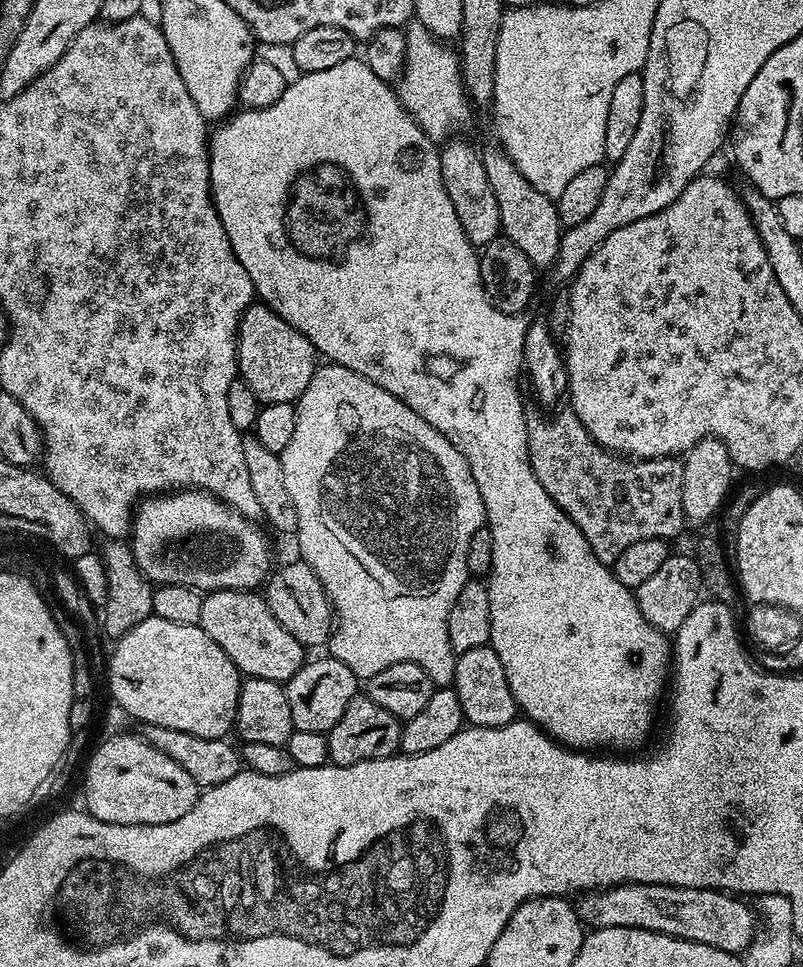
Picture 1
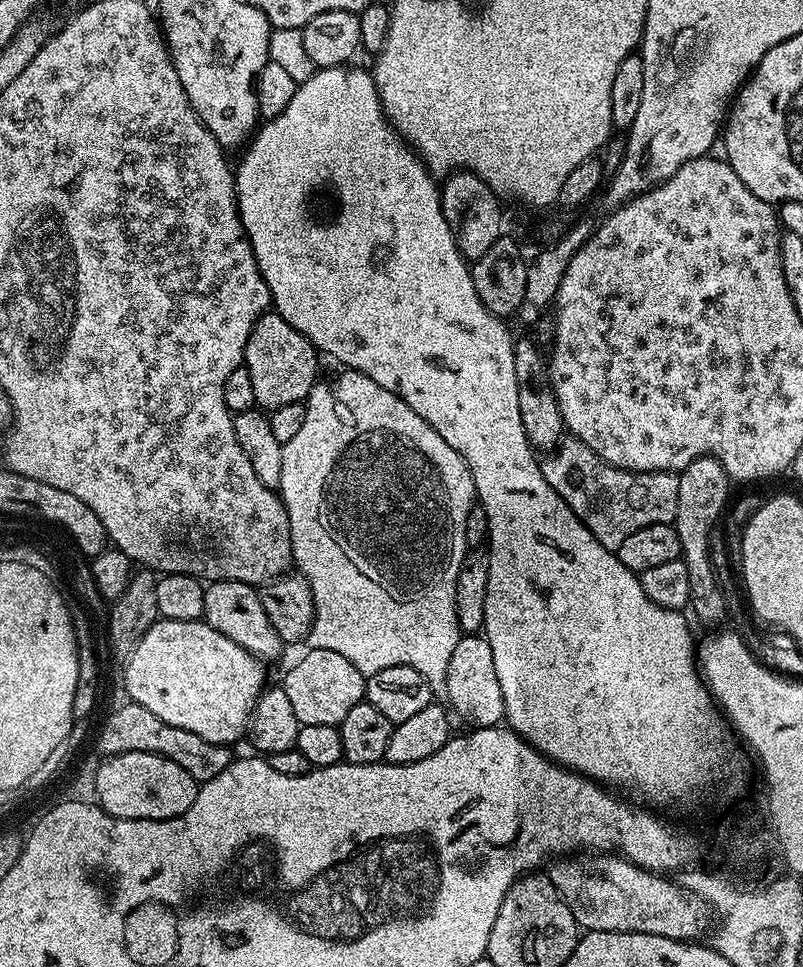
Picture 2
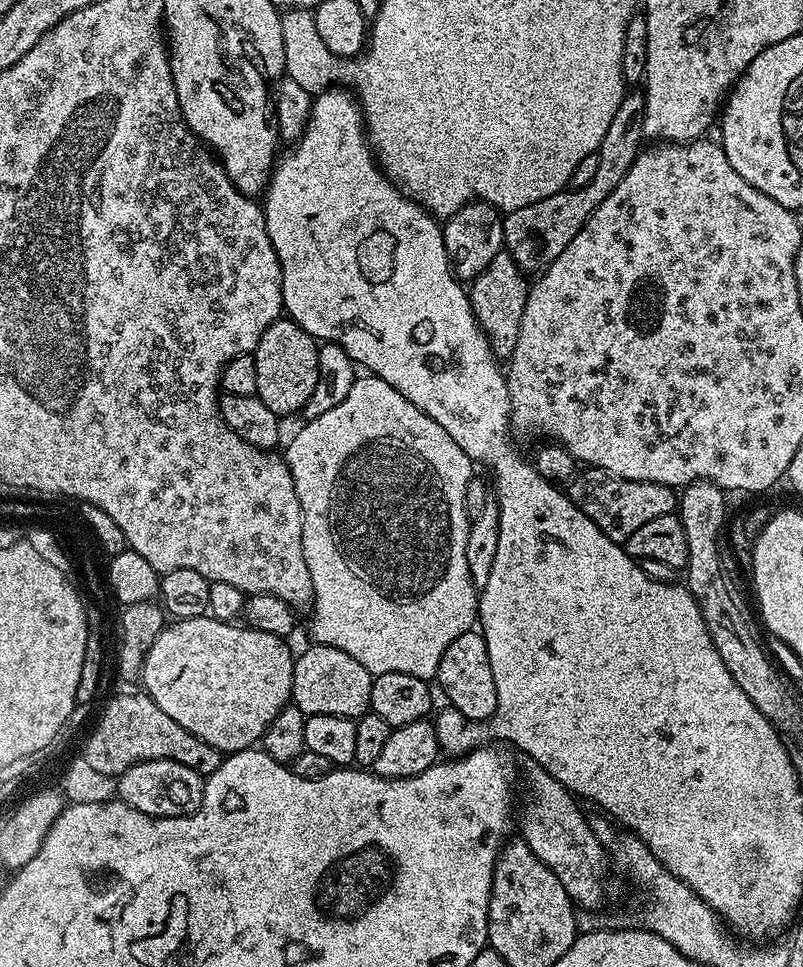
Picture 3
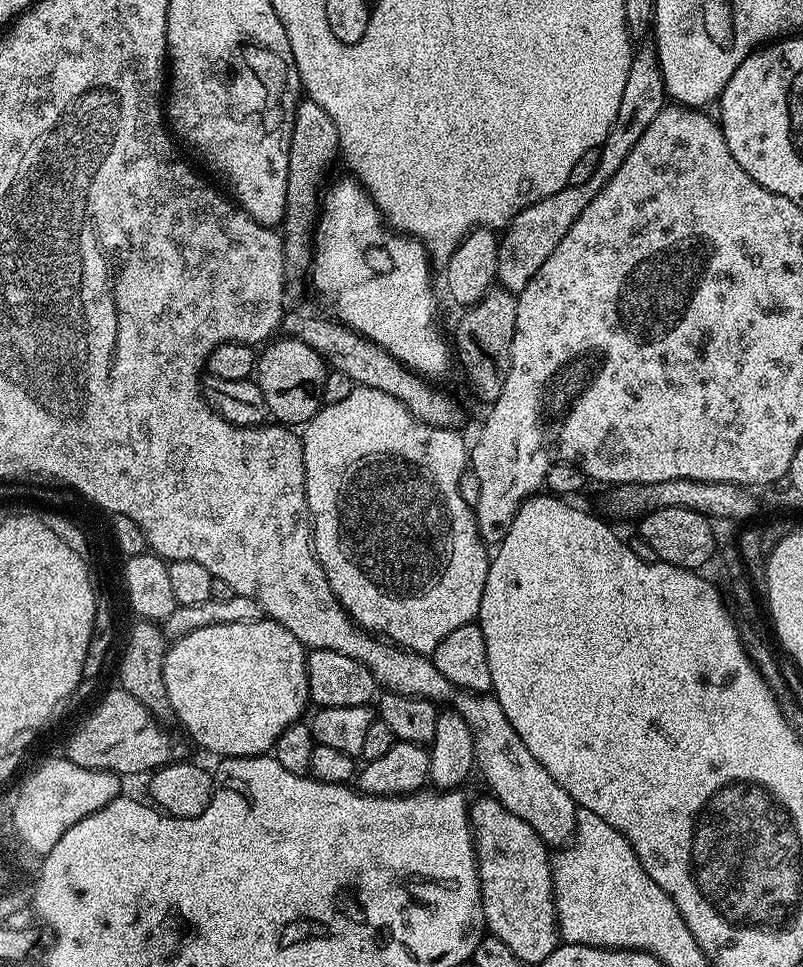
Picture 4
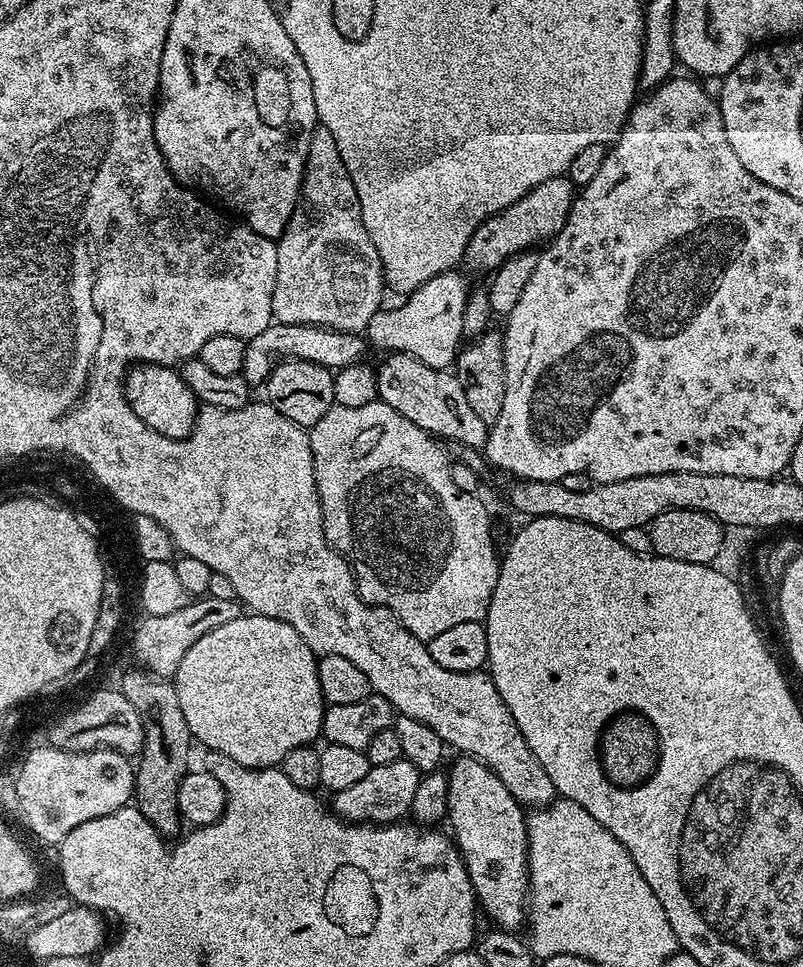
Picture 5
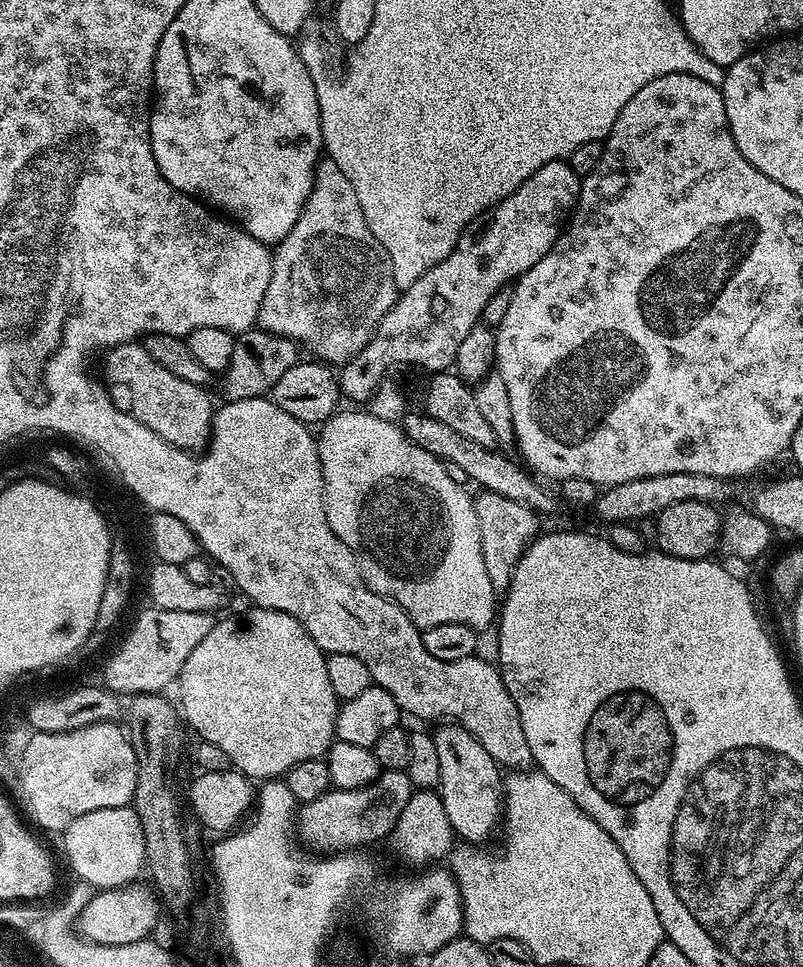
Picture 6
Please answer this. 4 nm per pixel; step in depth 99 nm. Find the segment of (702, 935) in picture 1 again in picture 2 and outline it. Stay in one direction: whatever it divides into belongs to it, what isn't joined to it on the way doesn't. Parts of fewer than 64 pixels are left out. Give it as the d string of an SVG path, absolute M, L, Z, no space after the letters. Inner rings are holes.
M588 854L579 864L576 858L556 858L547 865L548 880L570 906L577 929L584 932L637 932L658 934L671 940L695 941L709 931L714 916L698 894L681 888L675 879L631 864L619 854Z

